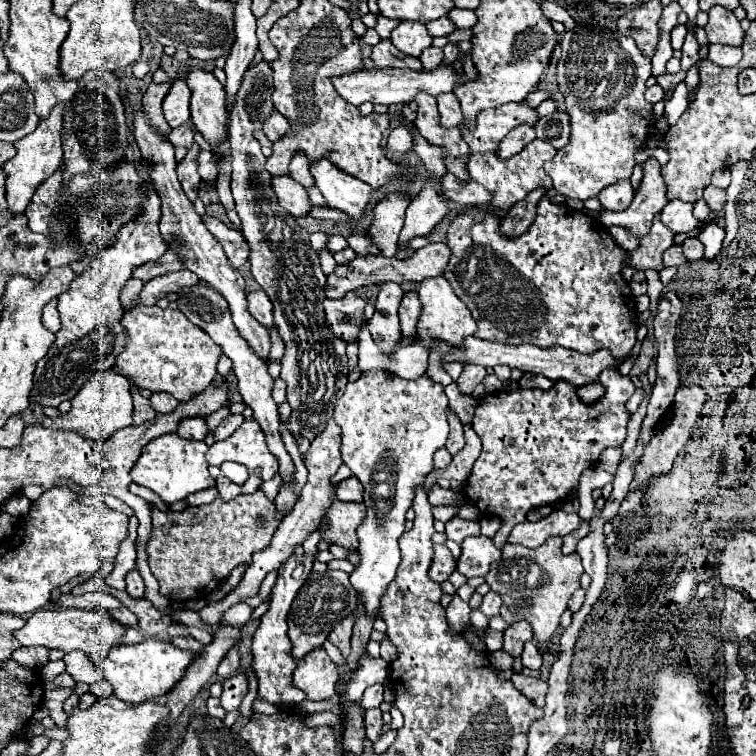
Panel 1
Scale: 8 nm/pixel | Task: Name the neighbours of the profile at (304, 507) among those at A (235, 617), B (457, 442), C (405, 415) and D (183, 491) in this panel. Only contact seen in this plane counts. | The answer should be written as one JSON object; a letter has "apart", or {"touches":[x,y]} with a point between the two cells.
{"A":{"touches":[226,610]},"B":"apart","C":{"touches":[340,437]},"D":"apart"}

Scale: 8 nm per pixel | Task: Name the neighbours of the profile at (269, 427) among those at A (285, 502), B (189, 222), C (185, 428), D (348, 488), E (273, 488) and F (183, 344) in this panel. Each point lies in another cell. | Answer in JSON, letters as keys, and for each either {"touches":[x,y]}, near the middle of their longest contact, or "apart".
{"A":{"touches":[289,485]},"B":{"touches":[233,321]},"C":"apart","D":"apart","E":{"touches":[280,477]},"F":{"touches":[201,329]}}

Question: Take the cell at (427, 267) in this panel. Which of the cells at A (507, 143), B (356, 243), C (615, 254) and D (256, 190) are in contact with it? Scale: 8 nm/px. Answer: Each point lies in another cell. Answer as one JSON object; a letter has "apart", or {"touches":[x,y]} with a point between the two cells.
{"A":"apart","B":{"touches":[367,255]},"C":{"touches":[448,258]},"D":{"touches":[324,286]}}

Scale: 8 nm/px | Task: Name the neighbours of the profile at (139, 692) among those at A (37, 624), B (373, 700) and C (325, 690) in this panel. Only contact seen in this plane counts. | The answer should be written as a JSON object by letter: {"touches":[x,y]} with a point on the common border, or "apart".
{"A":{"touches":[109,653]},"B":"apart","C":"apart"}

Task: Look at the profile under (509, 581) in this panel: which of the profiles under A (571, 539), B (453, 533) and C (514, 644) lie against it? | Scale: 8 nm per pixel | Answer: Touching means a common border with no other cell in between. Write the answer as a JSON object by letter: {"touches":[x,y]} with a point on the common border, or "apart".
{"A":{"touches":[563,551]},"B":"apart","C":{"touches":[528,623]}}

